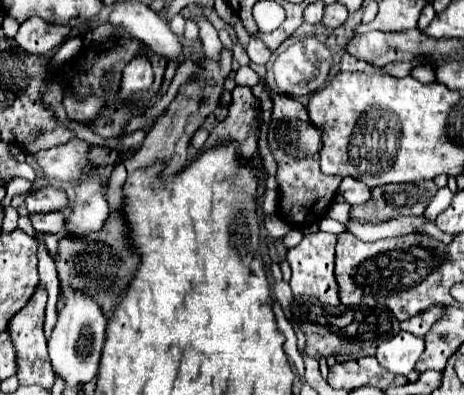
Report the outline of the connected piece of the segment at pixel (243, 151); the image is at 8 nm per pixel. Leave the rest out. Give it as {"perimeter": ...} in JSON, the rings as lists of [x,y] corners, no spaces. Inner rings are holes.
{"perimeter":[[[236,86],[232,90],[232,104],[230,104],[230,114],[224,122],[220,122],[206,144],[196,152],[192,160],[202,156],[206,150],[218,146],[218,144],[230,144],[236,142],[238,146],[238,156],[248,160],[256,152],[256,106],[258,102],[252,96],[252,90],[248,86]],[[254,116],[254,124],[252,124]]]}

